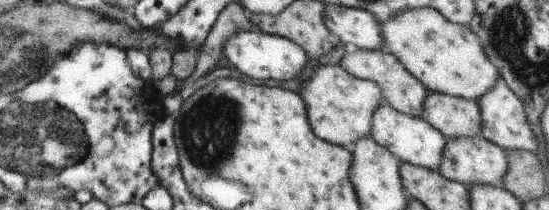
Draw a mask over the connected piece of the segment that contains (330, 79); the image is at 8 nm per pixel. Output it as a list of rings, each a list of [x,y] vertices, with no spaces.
[[[341,64],[320,65],[304,81],[301,95],[314,134],[322,140],[351,149],[358,139],[371,136],[375,110],[384,103],[379,84],[350,74]]]

